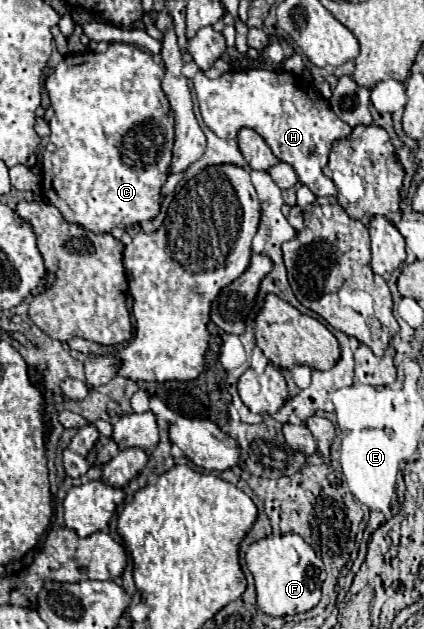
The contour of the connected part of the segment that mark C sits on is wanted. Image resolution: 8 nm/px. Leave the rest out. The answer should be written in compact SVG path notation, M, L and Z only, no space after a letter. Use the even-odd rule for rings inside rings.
M110 44L106 52L102 54L96 54L96 52L82 52L78 56L64 56L62 62L56 66L56 70L46 78L46 90L50 94L50 102L52 102L52 108L54 108L54 118L50 120L50 136L42 138L40 142L40 156L42 156L42 194L44 194L44 200L48 200L48 204L52 204L54 208L60 210L60 214L64 216L64 220L68 224L78 224L82 228L88 228L90 232L96 232L96 234L104 234L104 232L112 232L114 228L130 228L130 226L136 226L136 224L142 224L142 222L148 222L152 218L158 216L160 212L160 204L162 204L162 186L166 184L166 178L168 178L168 168L172 166L172 144L174 144L174 126L172 126L172 118L170 118L170 108L168 108L168 102L166 102L166 96L160 88L160 80L164 76L164 66L162 64L156 64L152 54L148 54L146 50L140 50L138 46L132 46L132 44ZM150 128L160 128L156 132L160 132L160 136L150 136L146 134L146 130Z

